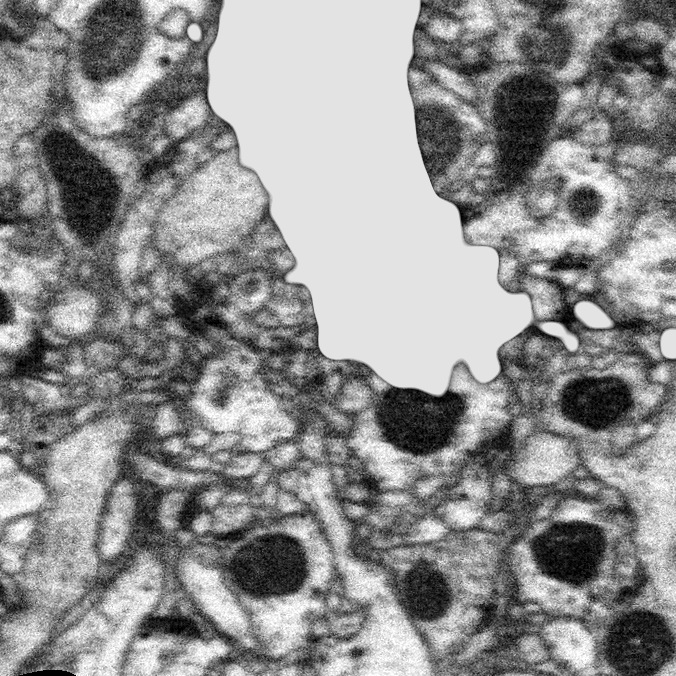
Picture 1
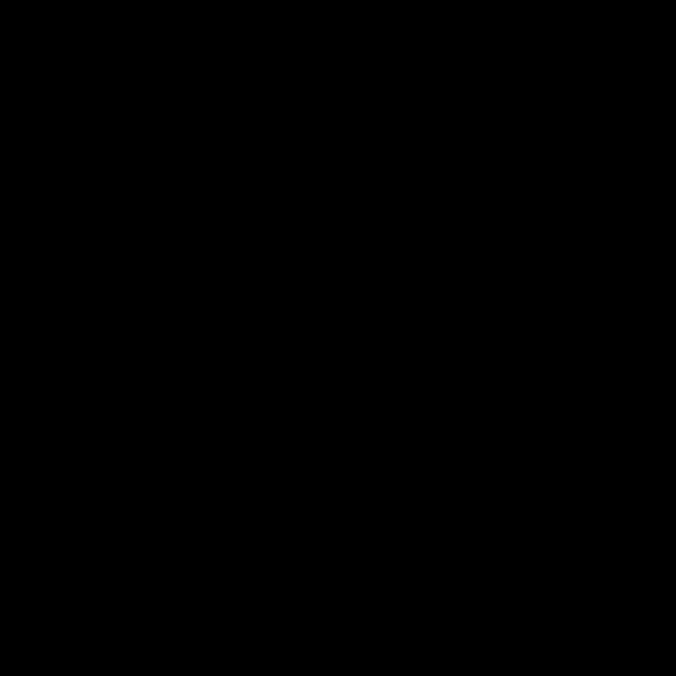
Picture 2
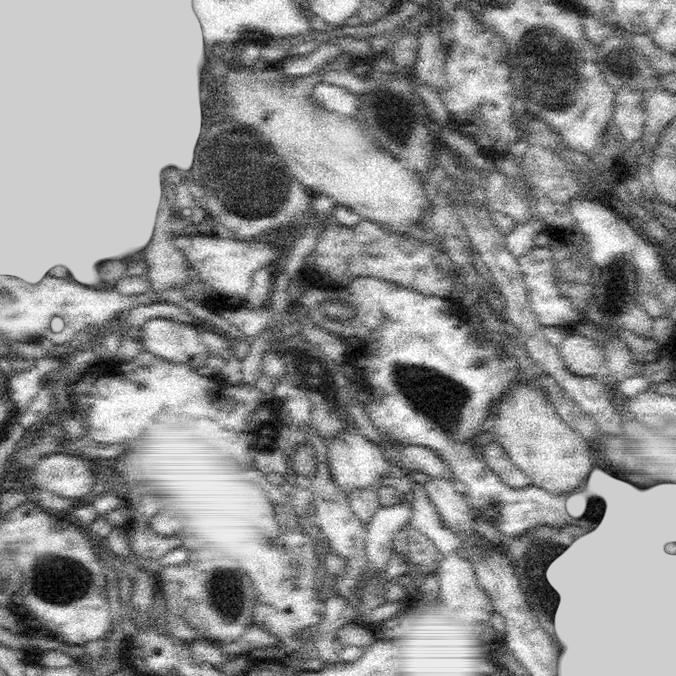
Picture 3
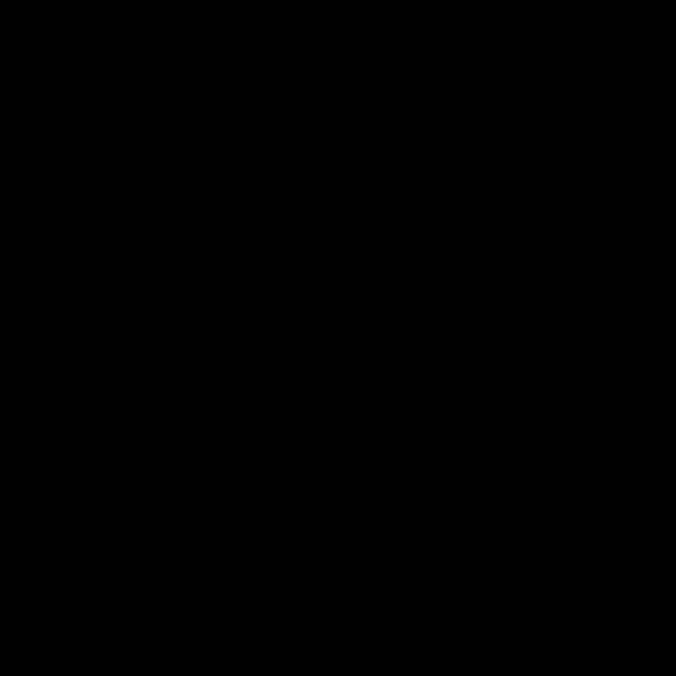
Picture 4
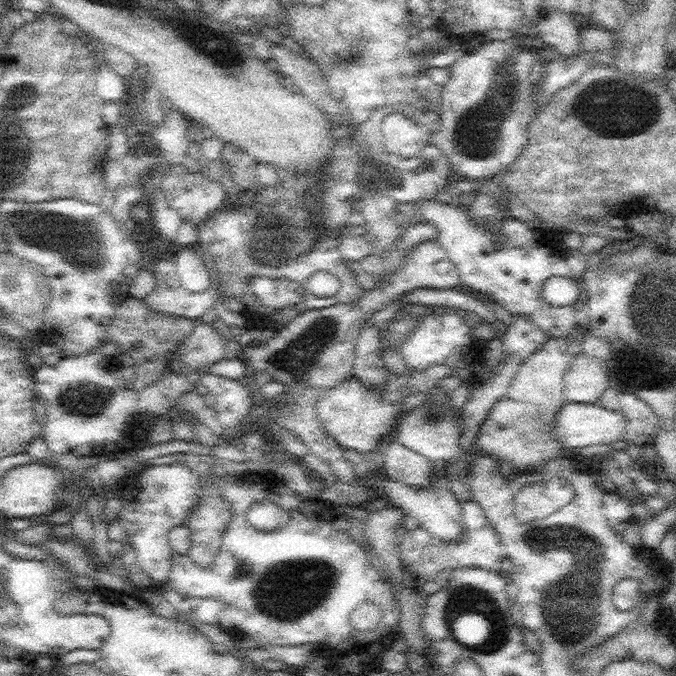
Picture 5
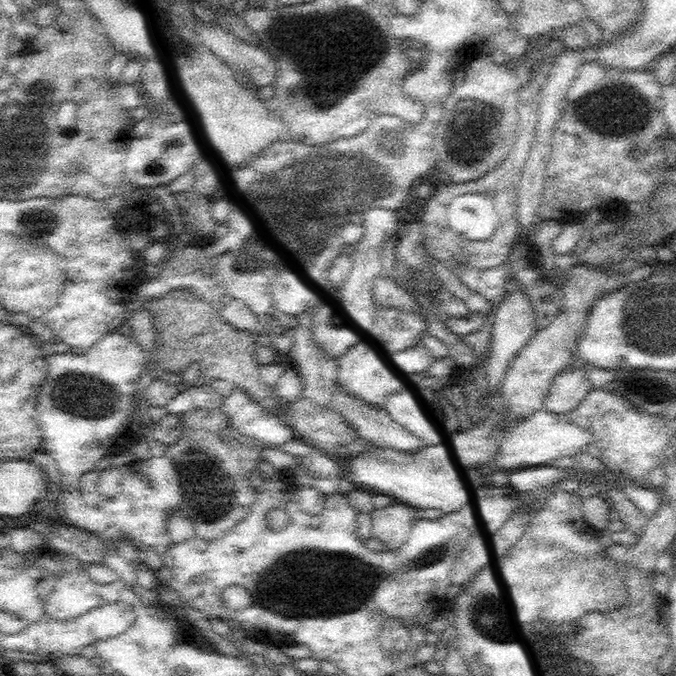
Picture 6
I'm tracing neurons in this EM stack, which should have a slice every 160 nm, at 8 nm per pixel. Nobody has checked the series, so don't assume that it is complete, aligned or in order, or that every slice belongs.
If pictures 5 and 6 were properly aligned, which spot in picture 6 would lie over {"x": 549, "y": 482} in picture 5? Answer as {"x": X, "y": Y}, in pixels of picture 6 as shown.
{"x": 535, "y": 491}

